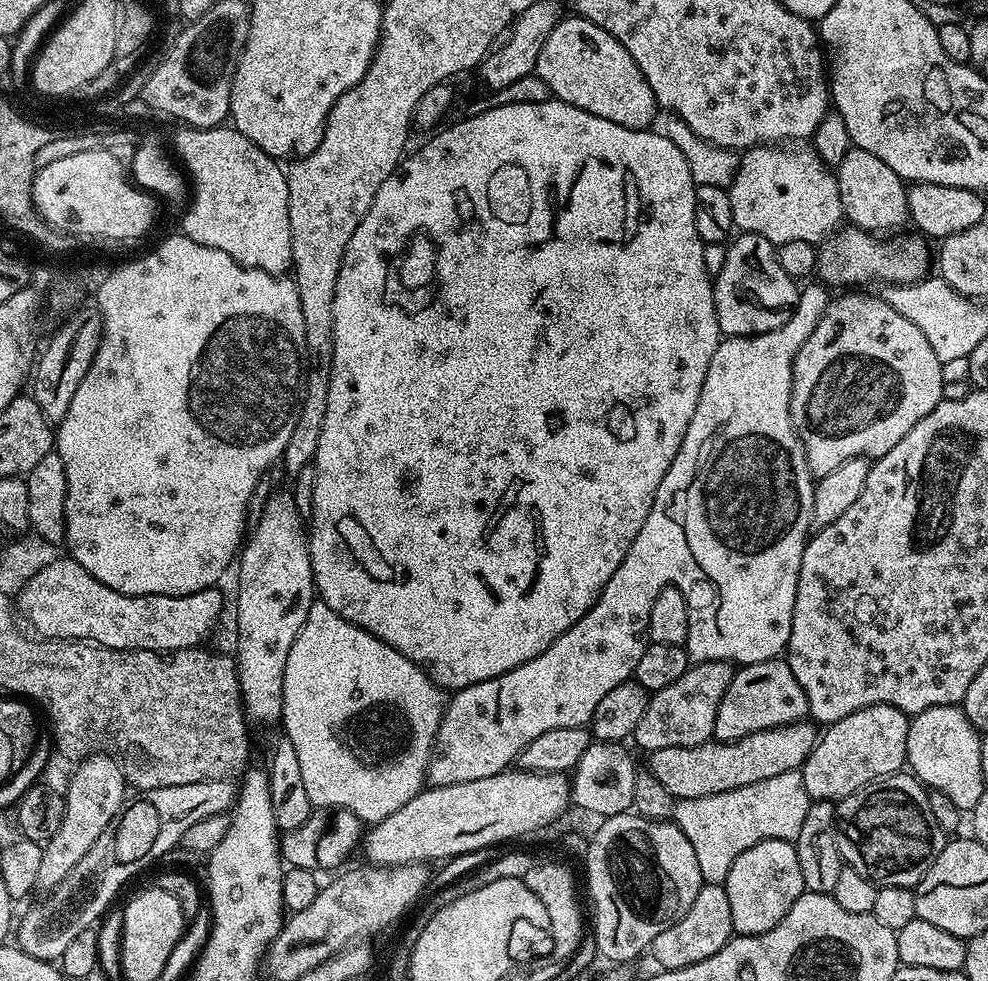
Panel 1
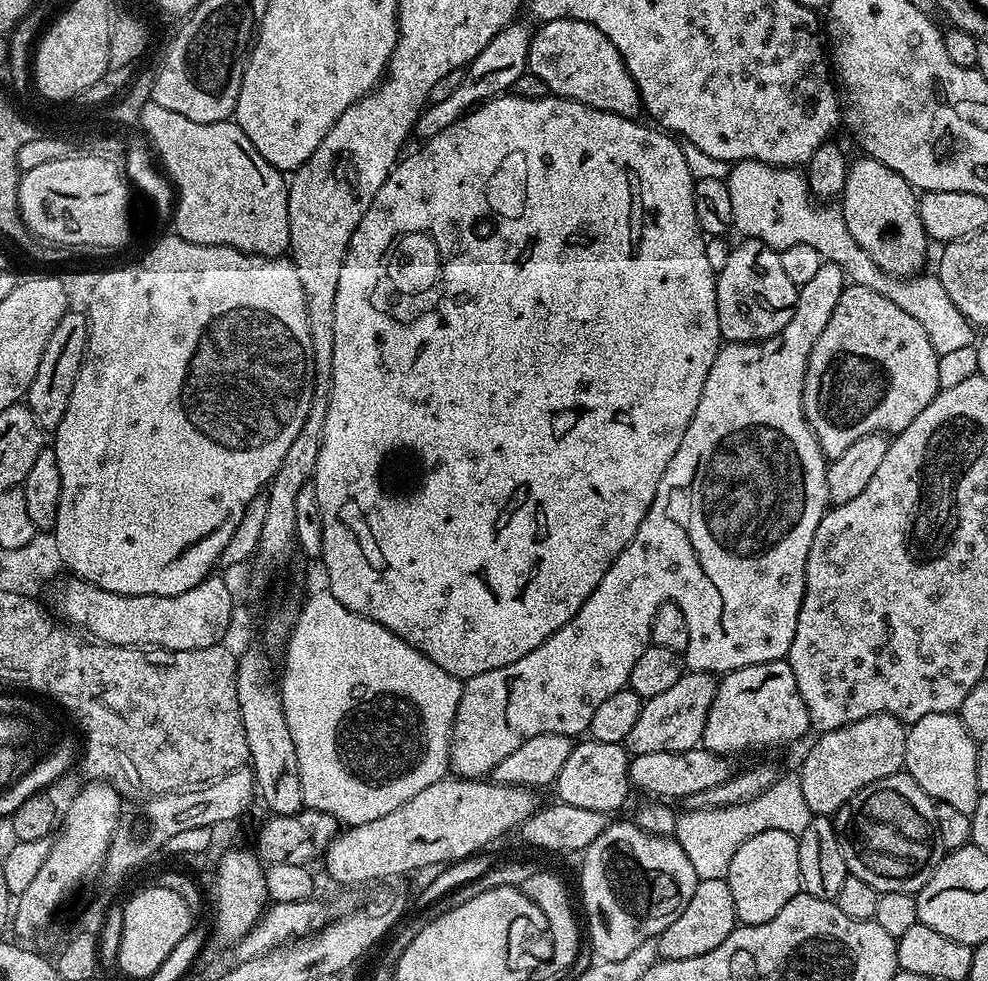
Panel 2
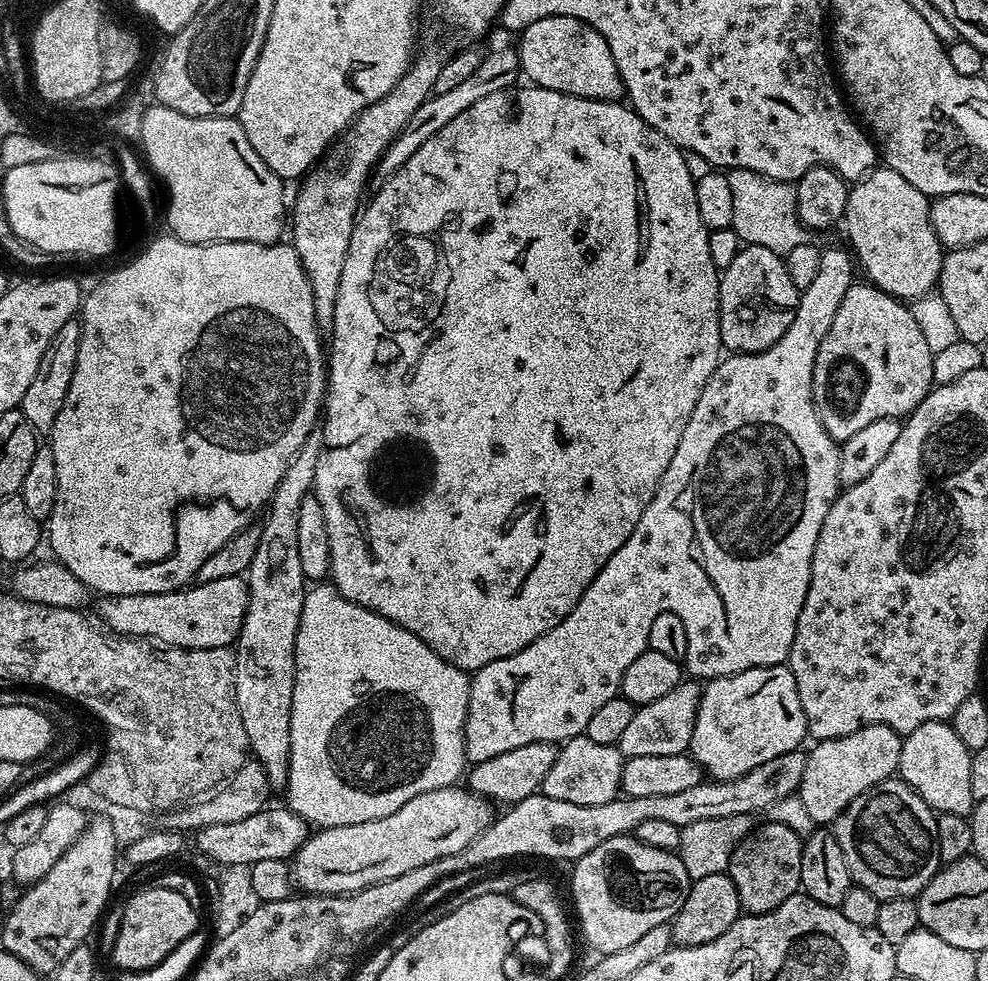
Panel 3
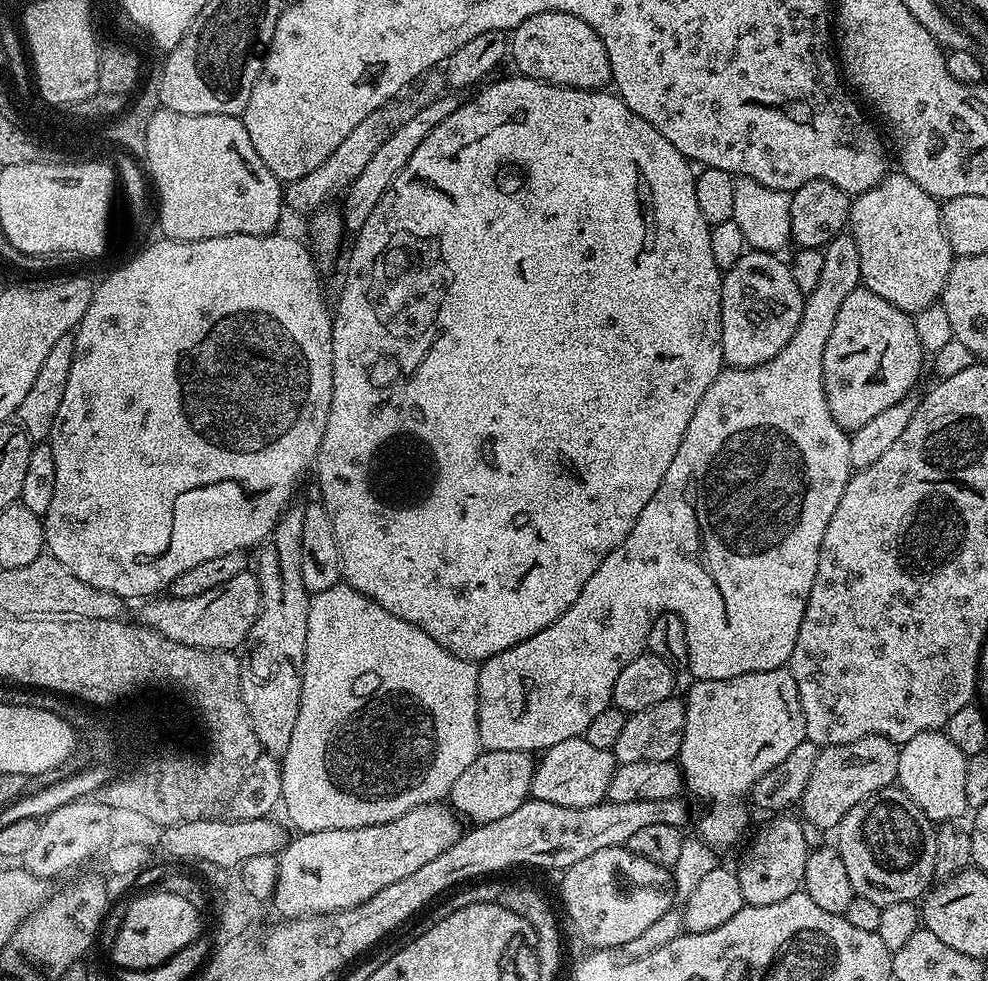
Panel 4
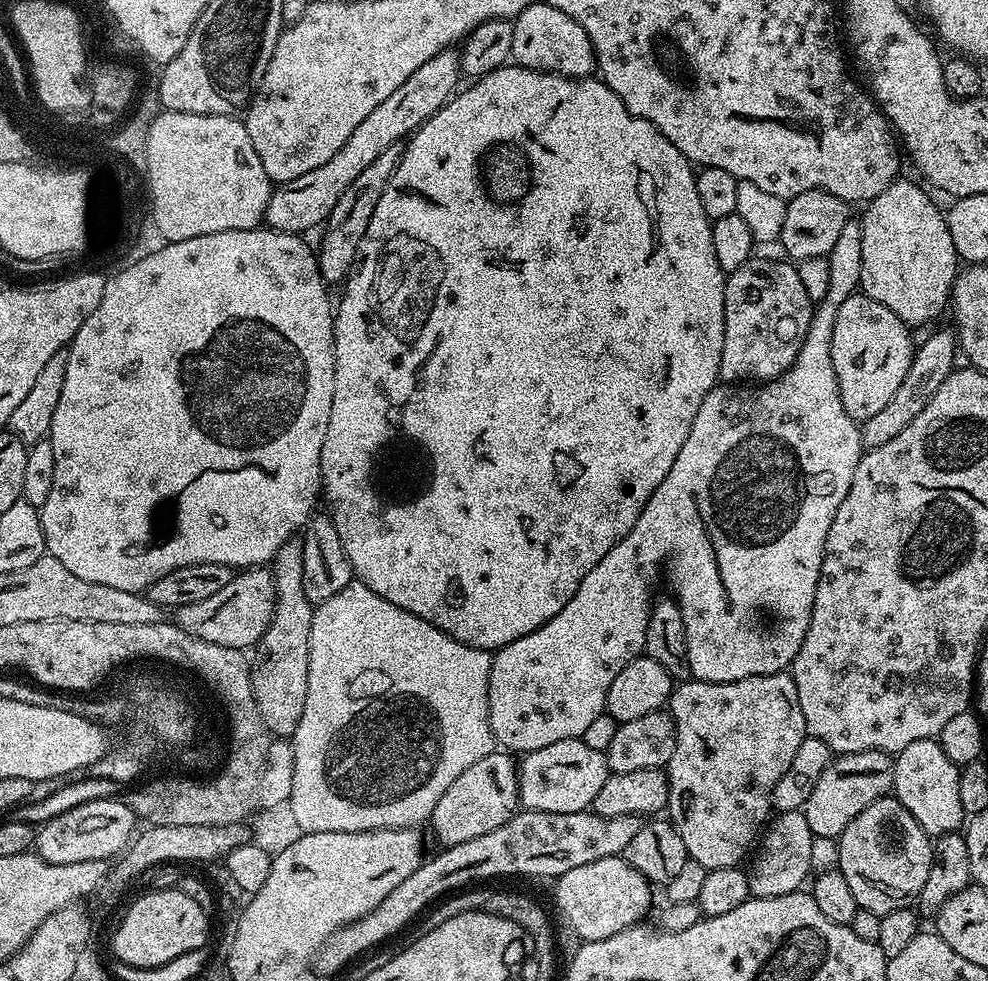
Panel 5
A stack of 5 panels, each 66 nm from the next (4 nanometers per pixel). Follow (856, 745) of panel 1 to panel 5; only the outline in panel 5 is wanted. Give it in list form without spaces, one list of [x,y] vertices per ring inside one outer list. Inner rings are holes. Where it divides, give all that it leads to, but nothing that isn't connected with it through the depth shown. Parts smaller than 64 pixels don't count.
[[[866,750],[865,752],[845,752],[837,755],[822,770],[818,786],[806,798],[802,809],[806,822],[810,822],[813,837],[824,840],[838,838],[870,802],[889,795],[892,792],[894,778],[894,760],[889,753]]]

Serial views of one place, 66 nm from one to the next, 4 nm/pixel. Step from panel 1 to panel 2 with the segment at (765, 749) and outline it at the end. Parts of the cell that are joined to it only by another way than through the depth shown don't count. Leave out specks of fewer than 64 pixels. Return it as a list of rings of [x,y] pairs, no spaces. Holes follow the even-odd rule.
[[[697,746],[690,750],[682,750],[681,752],[667,752],[662,750],[659,754],[638,754],[632,756],[628,762],[628,783],[633,789],[636,788],[640,792],[646,792],[650,798],[667,798],[672,802],[682,802],[690,794],[702,794],[702,790],[710,790],[712,786],[718,786],[722,782],[726,782],[730,777],[729,757],[720,756],[716,752],[709,752],[703,746]]]

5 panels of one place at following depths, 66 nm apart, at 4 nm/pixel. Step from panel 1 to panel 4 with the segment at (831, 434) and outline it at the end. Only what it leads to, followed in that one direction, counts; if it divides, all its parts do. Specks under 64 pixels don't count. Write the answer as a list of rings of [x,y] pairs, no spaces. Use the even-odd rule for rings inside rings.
[[[855,288],[842,302],[830,342],[826,342],[826,354],[822,354],[824,393],[834,422],[845,430],[861,428],[880,411],[909,396],[924,359],[926,353],[918,342],[915,319],[870,289]]]

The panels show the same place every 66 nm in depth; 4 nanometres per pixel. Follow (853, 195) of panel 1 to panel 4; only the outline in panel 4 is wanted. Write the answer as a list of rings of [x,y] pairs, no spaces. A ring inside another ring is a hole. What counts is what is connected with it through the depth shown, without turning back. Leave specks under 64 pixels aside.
[[[896,170],[853,199],[848,228],[858,246],[863,287],[909,314],[939,301],[954,259],[944,233],[940,200]]]

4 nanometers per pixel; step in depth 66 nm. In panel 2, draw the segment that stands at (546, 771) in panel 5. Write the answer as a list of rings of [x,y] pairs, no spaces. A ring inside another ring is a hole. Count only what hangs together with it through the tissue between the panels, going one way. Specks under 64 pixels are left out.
[[[591,738],[581,739],[573,747],[570,758],[566,758],[562,770],[558,770],[558,778],[554,785],[555,799],[559,803],[578,806],[582,810],[598,810],[605,814],[613,814],[612,812],[618,811],[628,800],[629,759],[630,753],[624,744],[598,742]]]

